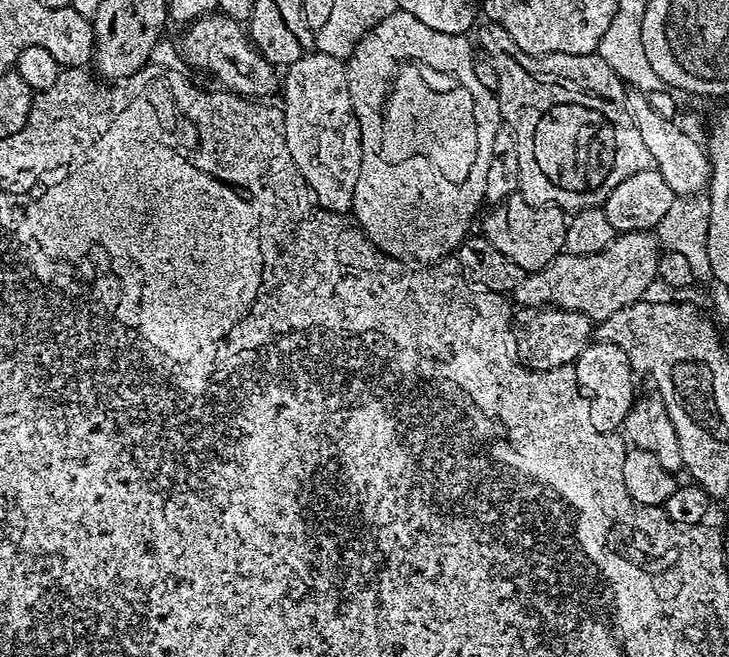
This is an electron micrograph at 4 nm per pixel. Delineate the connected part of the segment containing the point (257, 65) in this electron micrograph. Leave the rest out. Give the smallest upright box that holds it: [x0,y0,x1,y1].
[180,14,277,98]

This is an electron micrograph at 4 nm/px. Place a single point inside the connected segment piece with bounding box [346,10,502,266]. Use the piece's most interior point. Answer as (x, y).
(408, 208)

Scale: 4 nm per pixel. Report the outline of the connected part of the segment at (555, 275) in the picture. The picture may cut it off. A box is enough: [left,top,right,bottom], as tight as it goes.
[514,232,662,322]

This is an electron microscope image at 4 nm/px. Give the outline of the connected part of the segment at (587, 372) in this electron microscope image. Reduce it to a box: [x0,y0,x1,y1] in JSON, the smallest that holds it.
[574,340,636,434]

